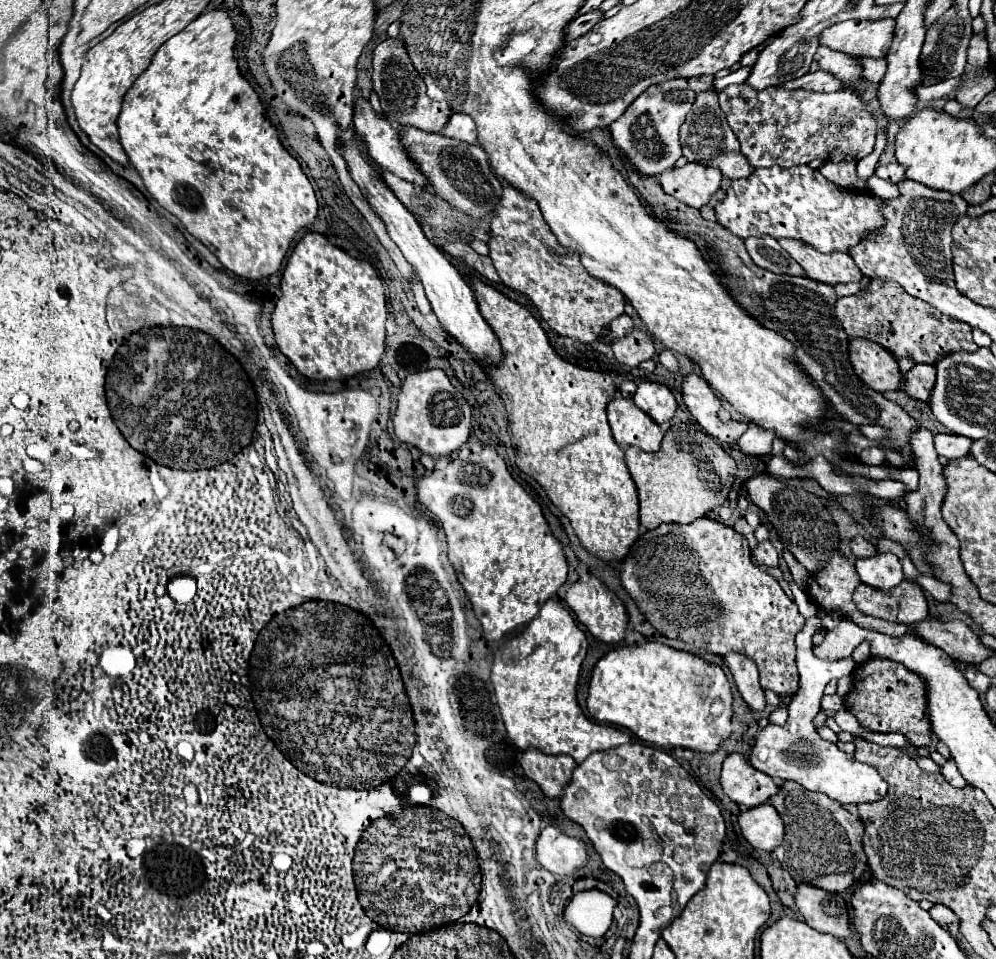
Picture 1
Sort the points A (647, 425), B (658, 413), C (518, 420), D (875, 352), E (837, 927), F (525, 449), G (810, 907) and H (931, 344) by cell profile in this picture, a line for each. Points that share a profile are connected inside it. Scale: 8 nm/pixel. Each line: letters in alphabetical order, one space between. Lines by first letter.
A
B
C F
D
E G
H

